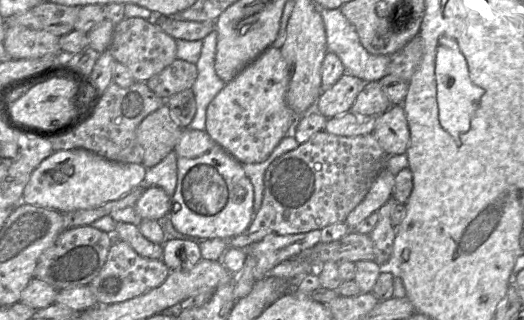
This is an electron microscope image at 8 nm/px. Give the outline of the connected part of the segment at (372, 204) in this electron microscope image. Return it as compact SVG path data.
M388 168L383 169L377 175L363 200L347 215L344 221L350 230L379 210L391 196L393 197L395 176Z

